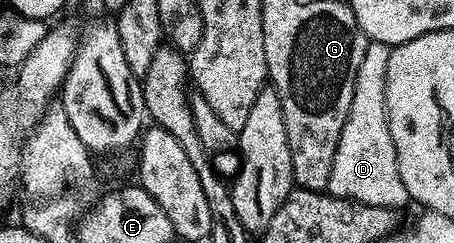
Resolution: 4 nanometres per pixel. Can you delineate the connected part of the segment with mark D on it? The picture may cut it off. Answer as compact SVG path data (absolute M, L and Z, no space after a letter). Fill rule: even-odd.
M368 40L365 59L361 59L361 68L357 71L357 83L353 83L353 103L349 107L349 115L337 143L337 155L333 155L333 171L329 175L326 192L332 197L344 197L346 201L359 201L363 205L399 211L403 204L411 201L411 196L409 191L405 191L405 183L401 183L393 135L389 135L387 122L387 68L391 50L392 46Z

